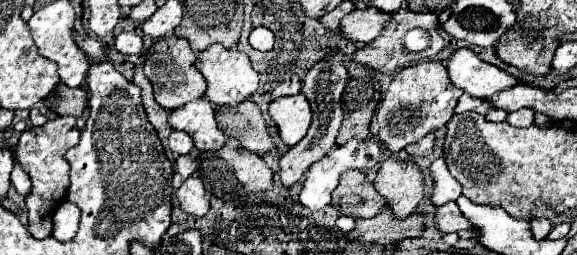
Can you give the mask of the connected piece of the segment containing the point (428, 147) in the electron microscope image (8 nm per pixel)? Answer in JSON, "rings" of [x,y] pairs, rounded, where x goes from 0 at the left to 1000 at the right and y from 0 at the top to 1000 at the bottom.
{"rings":[[[742,525],[738,541],[731,541],[731,557],[721,557],[721,573],[707,573],[704,596],[711,612],[742,612],[749,596],[752,573],[752,525]]]}

